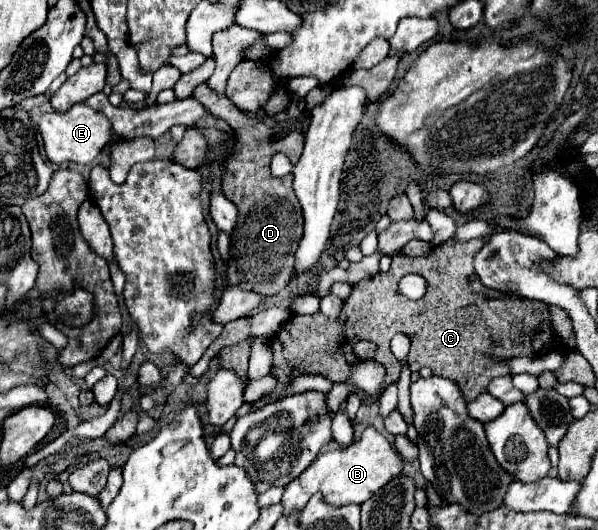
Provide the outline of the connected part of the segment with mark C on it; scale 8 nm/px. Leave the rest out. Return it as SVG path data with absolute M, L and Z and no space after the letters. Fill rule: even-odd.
M486 238L470 242L448 240L418 258L394 254L388 272L380 272L352 288L336 320L326 320L320 312L312 316L292 316L272 340L274 362L270 372L278 378L274 394L284 392L292 378L300 374L322 374L332 382L344 382L352 366L360 362L352 352L358 340L372 340L378 346L374 360L386 366L386 386L396 382L400 378L400 362L390 350L390 340L396 332L404 332L412 340L408 354L410 370L428 366L436 376L452 378L460 386L466 402L484 392L490 380L510 374L506 366L498 364L500 358L540 356L548 350L562 350L560 338L552 332L548 322L544 304L536 300L490 300L468 288L468 276L474 272L472 256L484 246L484 240ZM404 274L420 274L426 278L428 292L424 298L408 300L400 296L398 280Z

